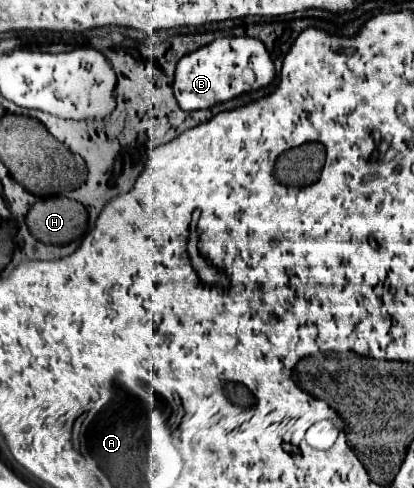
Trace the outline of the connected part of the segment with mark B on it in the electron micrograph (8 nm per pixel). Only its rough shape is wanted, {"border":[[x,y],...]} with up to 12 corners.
{"border":[[223,37],[175,71],[185,111],[267,89],[275,65],[263,41]]}

